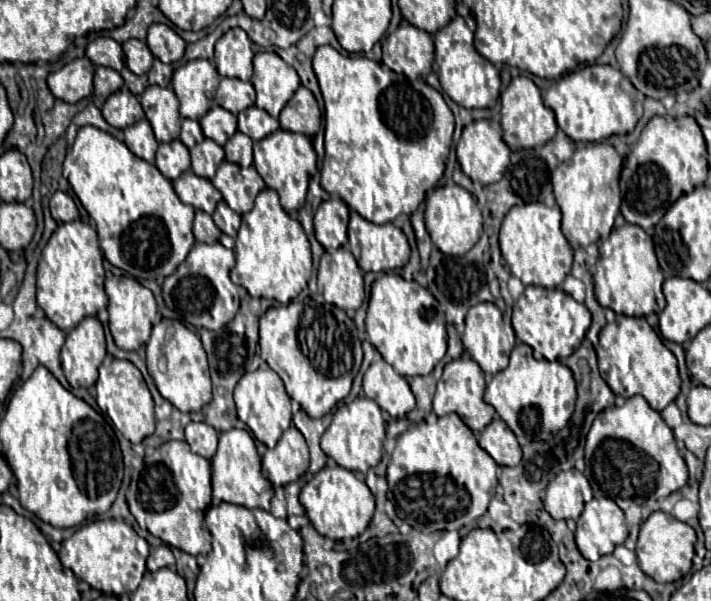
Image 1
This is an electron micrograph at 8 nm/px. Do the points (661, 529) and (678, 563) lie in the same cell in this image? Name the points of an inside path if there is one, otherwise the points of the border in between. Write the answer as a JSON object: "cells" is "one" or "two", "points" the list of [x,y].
{"cells":"one","points":[[673,542]]}

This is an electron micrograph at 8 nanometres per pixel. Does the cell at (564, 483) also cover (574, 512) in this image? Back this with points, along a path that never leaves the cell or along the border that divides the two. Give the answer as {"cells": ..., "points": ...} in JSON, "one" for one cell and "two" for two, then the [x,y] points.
{"cells":"one","points":[[570,498]]}

